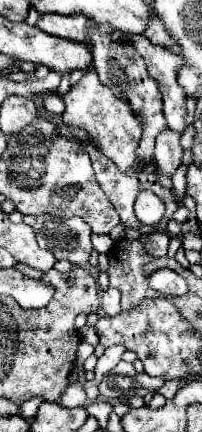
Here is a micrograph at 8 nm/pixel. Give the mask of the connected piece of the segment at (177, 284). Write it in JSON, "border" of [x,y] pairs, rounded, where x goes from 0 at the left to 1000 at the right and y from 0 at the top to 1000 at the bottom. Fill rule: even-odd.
{"border":[[[802,620],[772,625],[743,639],[743,662],[792,676],[792,685],[812,690],[851,690],[851,685],[901,685],[921,676],[921,648],[891,644],[861,625],[842,620]]]}

